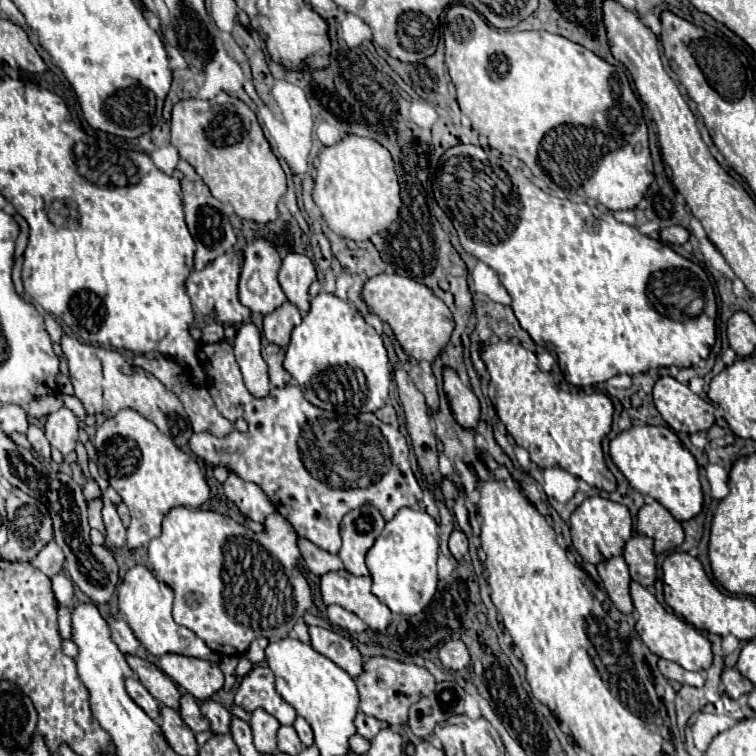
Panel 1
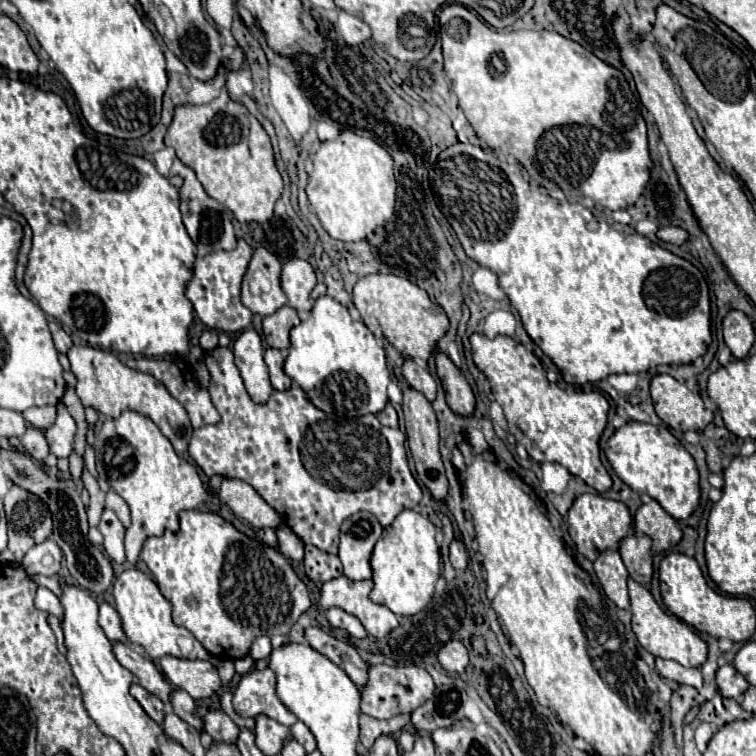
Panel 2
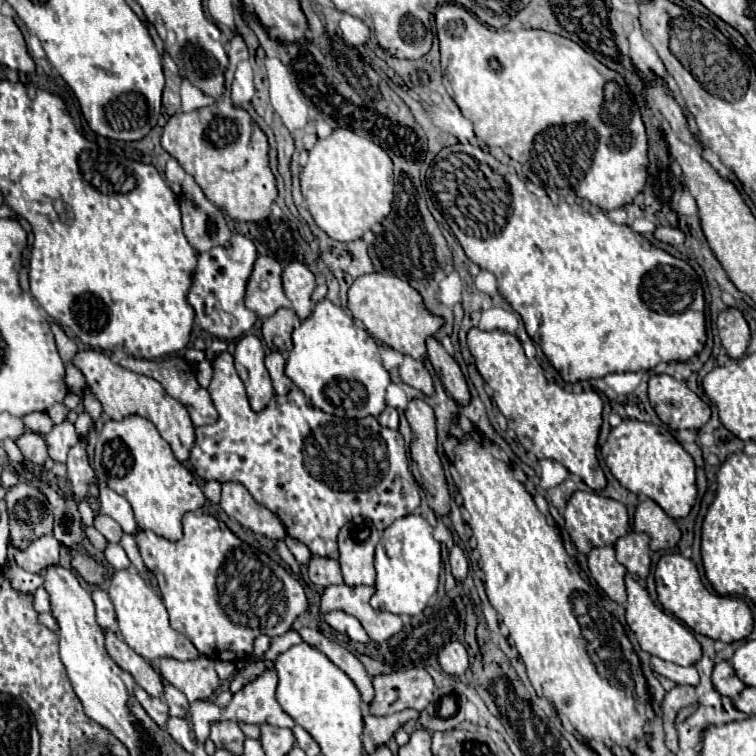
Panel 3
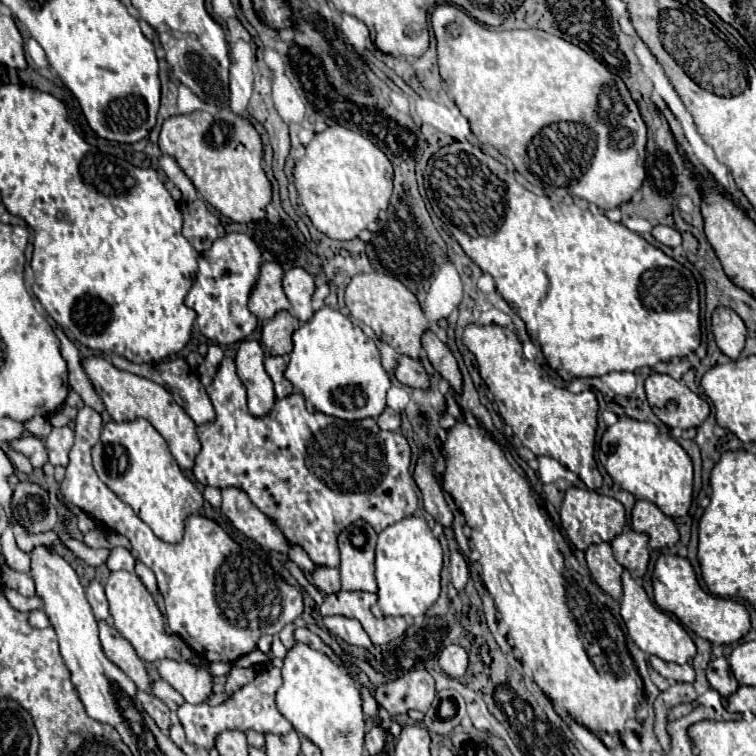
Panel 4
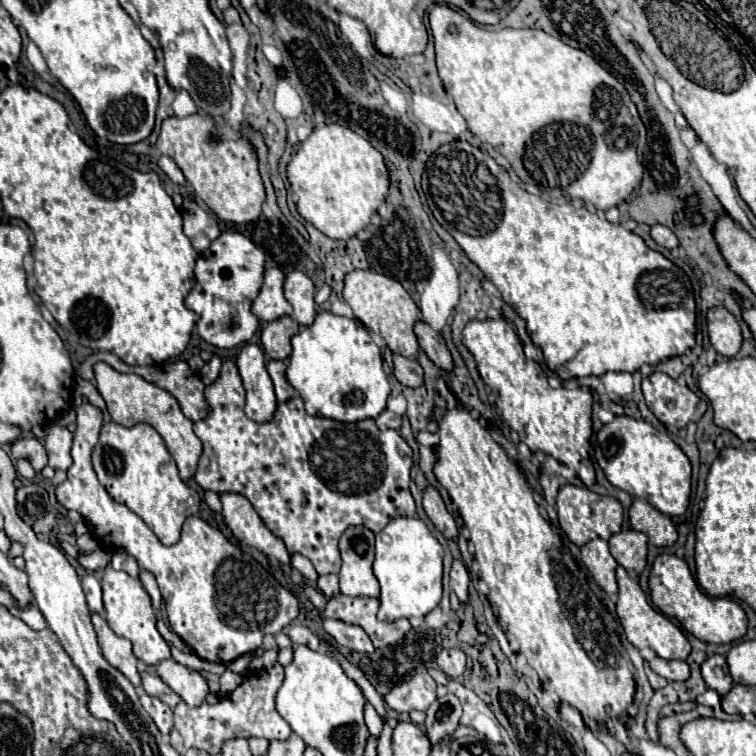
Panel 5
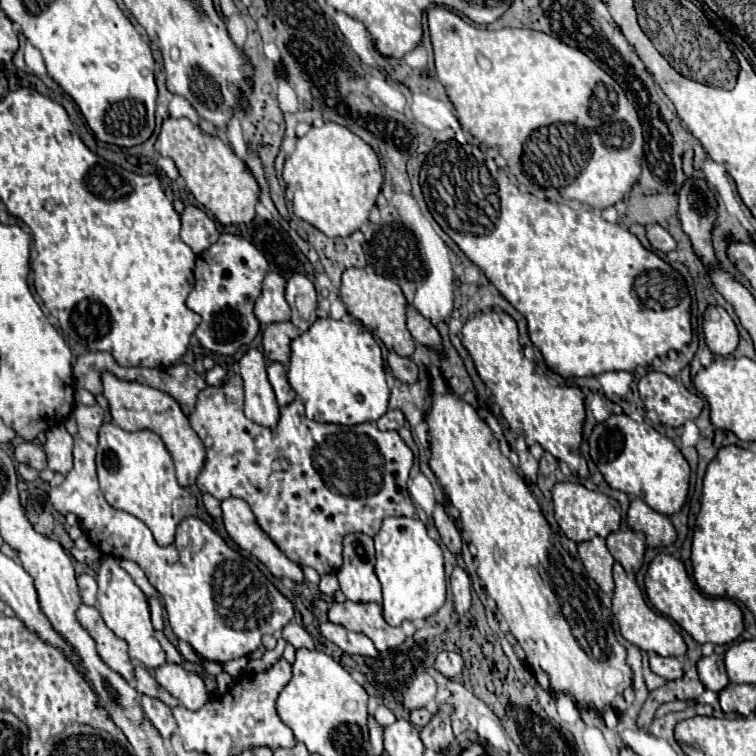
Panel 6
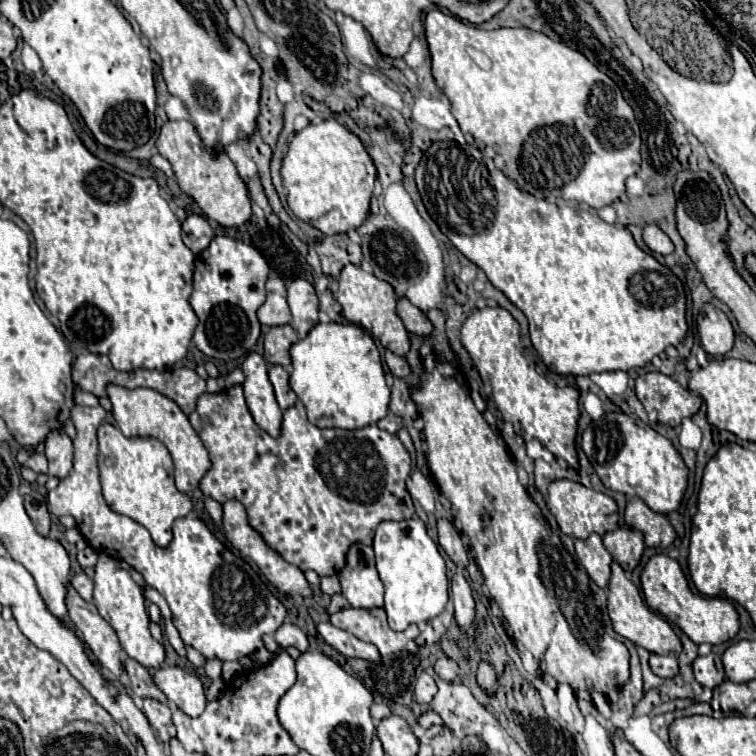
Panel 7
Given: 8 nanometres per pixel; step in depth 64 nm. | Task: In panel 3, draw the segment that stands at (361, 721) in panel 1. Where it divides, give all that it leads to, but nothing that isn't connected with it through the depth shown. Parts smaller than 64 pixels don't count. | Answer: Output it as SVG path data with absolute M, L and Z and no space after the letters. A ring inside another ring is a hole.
M402 710L392 716L364 716L364 730L362 730L362 744L366 752L374 752L380 744L386 744L400 726L404 726L408 720L416 720L416 710Z

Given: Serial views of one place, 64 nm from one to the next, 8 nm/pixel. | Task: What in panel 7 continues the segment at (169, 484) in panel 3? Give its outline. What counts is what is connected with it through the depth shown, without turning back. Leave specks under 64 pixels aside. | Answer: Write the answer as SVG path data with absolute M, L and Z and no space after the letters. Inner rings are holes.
M104 422L98 428L98 468L108 506L140 522L158 546L168 546L172 542L174 520L192 512L192 500L174 484L174 466L166 446L152 436L126 438L120 428Z

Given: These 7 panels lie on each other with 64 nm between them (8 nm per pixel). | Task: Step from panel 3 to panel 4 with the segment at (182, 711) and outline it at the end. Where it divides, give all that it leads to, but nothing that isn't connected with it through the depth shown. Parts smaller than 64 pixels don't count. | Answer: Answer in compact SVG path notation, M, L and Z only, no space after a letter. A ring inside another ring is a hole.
M156 678L154 684L152 684L152 692L172 710L172 714L176 714L176 710L184 704L184 698L180 692L176 692L166 680L162 678Z

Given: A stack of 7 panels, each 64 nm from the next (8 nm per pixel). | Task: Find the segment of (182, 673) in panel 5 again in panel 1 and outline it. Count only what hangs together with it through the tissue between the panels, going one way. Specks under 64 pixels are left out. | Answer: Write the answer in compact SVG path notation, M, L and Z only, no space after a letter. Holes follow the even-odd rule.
M164 654L158 660L158 668L198 700L208 700L224 686L224 674L218 662L182 654Z

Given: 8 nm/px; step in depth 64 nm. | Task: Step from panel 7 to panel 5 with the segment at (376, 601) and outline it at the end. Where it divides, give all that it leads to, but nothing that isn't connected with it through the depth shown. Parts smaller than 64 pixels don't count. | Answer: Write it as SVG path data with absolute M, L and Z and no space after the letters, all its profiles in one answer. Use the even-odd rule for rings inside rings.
M350 526L340 538L342 568L340 592L346 596L374 596L378 598L380 588L372 574L374 562L374 534L366 526Z

